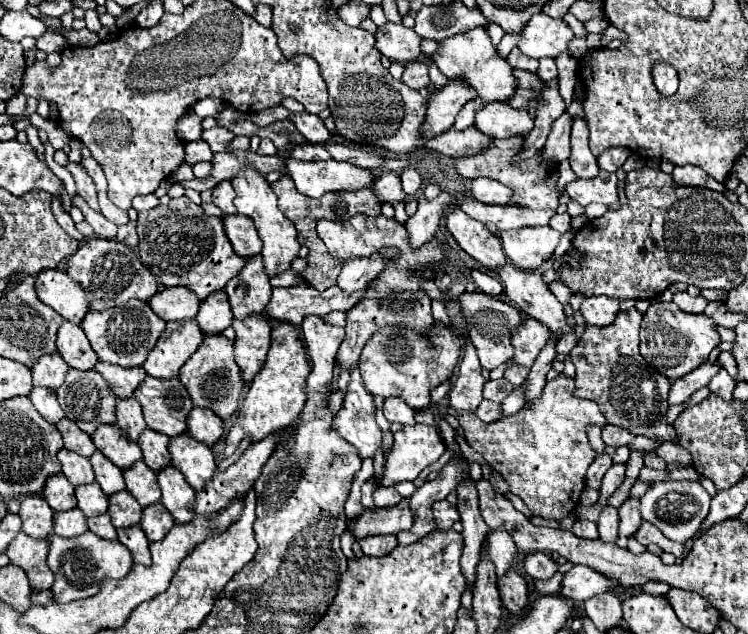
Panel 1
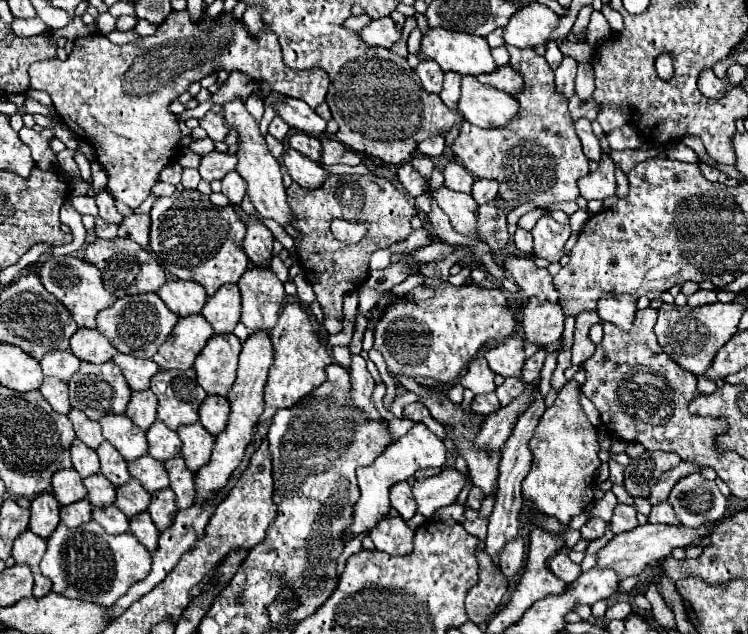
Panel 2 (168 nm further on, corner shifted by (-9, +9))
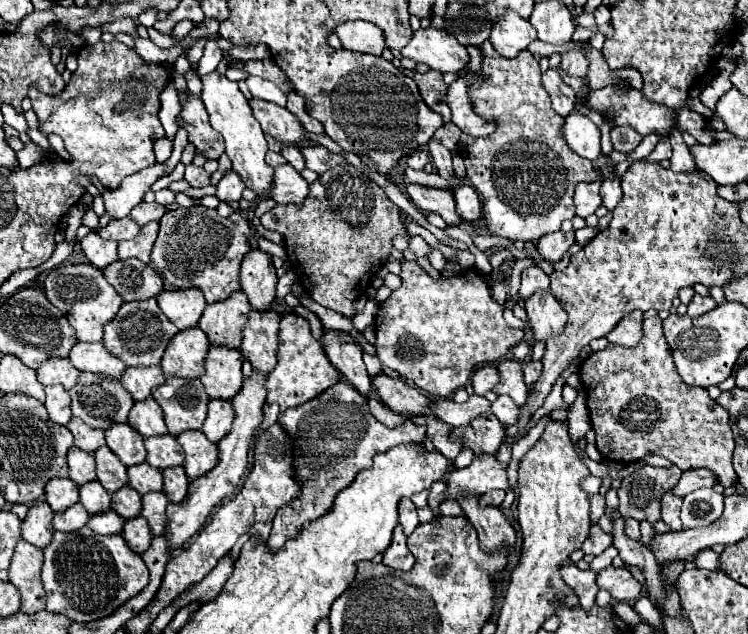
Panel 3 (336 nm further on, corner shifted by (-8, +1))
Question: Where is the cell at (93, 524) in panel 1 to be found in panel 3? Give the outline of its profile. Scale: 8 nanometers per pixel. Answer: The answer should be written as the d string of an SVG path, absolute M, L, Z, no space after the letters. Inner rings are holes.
M107 510L103 514L95 514L87 522L87 526L99 534L121 534L123 524L125 524L125 520L119 514L115 514L113 510Z

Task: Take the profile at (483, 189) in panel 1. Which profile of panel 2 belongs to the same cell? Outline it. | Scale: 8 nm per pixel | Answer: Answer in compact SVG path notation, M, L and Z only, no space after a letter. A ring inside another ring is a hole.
M476 180L472 184L472 192L470 196L476 200L476 204L488 204L488 202L494 202L496 196L498 196L498 182L496 180Z

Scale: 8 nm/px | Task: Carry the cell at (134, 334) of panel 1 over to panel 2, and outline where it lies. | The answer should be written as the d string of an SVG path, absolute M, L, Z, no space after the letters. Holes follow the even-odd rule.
M134 294L116 300L110 308L102 310L96 316L98 330L112 342L112 346L122 354L132 354L136 358L152 358L158 346L166 340L172 328L178 322L178 316L166 308L166 304L158 298L158 294Z

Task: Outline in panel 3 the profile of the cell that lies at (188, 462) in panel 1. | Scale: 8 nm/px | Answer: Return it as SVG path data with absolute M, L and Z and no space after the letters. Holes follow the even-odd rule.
M201 430L181 432L177 442L185 450L185 472L189 478L199 478L207 474L217 464L217 444L209 442Z

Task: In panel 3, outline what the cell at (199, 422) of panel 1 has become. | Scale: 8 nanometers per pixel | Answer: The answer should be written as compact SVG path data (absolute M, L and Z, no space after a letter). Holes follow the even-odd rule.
M211 400L207 418L201 430L211 442L219 442L221 436L225 436L231 430L233 418L235 418L235 412L229 400Z

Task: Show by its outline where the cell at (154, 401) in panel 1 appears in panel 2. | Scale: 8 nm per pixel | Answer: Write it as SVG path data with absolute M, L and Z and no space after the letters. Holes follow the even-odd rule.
M160 370L152 376L150 390L158 396L158 418L176 430L182 424L198 422L198 408L206 398L204 388L196 382L196 372L190 370Z

